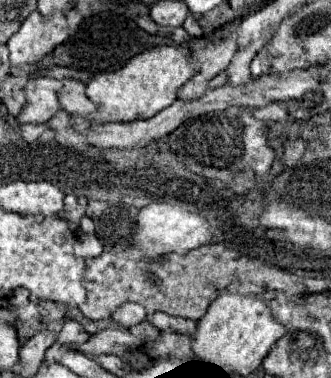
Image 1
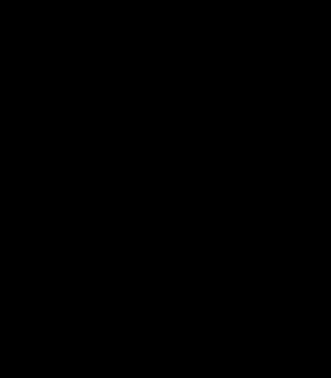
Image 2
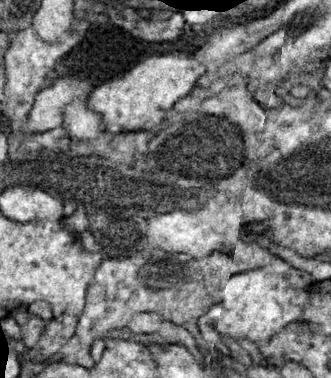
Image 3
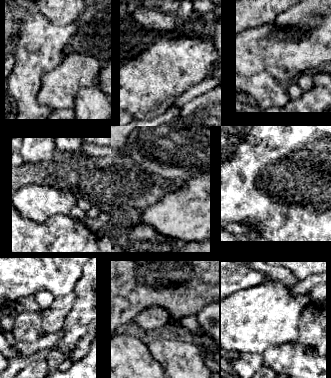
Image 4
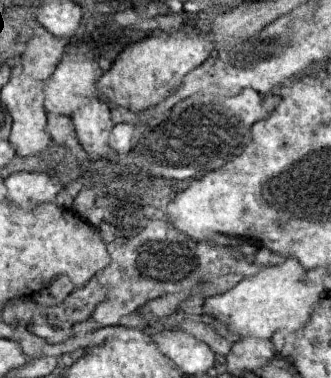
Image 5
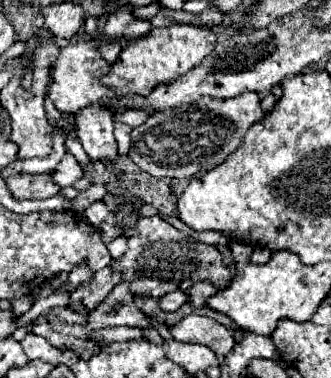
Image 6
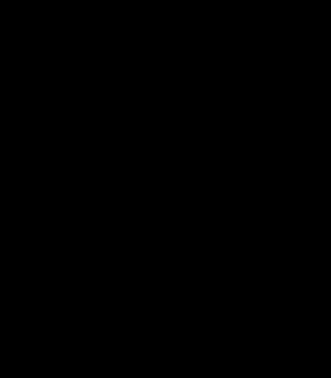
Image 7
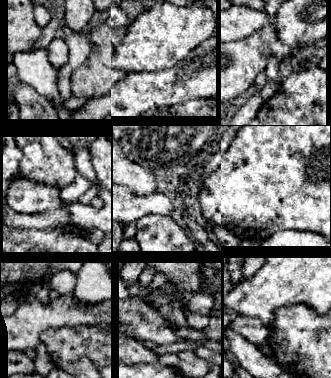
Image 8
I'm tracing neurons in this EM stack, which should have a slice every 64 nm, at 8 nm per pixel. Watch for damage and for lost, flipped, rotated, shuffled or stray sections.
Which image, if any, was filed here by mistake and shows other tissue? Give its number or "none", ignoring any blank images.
none

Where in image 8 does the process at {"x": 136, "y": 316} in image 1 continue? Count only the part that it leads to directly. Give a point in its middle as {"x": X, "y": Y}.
{"x": 201, "y": 303}

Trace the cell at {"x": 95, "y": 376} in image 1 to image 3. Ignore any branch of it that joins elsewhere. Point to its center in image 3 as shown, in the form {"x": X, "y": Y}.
{"x": 58, "y": 371}

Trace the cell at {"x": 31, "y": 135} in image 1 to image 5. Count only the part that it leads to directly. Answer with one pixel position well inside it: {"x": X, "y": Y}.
{"x": 61, "y": 130}

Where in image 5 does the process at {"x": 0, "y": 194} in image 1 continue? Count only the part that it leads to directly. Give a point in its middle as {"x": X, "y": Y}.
{"x": 25, "y": 188}

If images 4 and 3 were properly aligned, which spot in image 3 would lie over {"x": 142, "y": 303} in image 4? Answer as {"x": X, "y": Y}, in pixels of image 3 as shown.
{"x": 142, "y": 306}

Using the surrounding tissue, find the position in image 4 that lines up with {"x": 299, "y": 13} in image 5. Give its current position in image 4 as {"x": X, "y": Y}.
{"x": 314, "y": 0}

